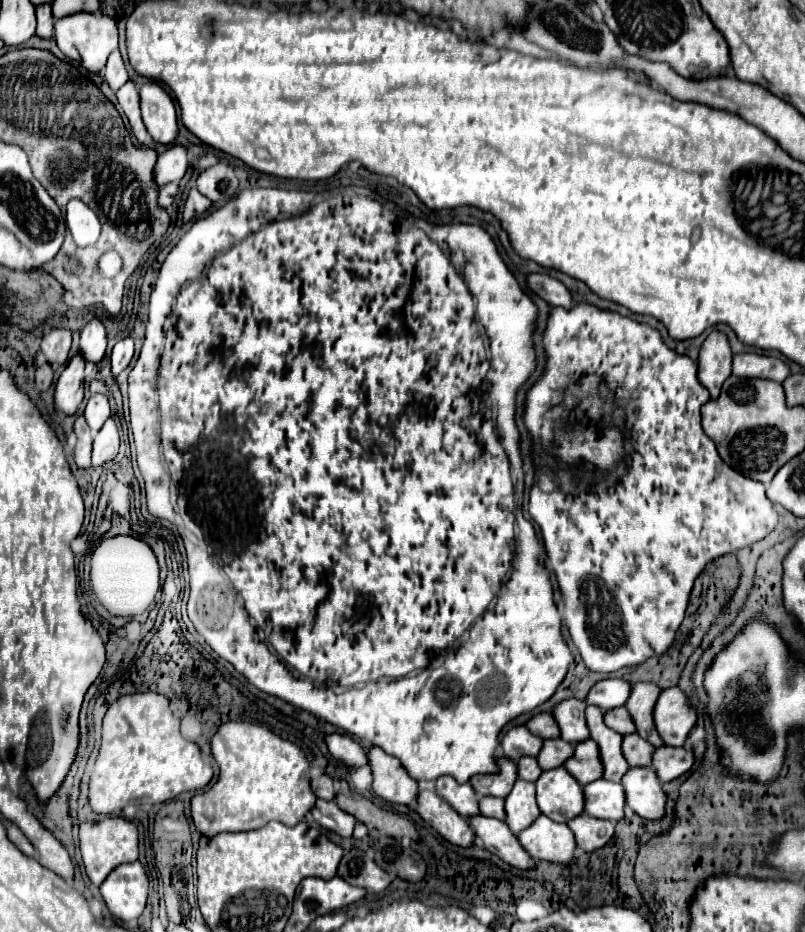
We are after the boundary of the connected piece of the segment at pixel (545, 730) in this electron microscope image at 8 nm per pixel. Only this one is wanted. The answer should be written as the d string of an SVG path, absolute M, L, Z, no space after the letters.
M540 712L540 714L536 714L536 716L532 716L528 722L526 722L526 728L532 732L532 734L536 734L536 736L540 736L540 738L558 738L560 734L560 730L558 730L558 724L556 724L556 720L552 718L552 714L548 714L548 712Z

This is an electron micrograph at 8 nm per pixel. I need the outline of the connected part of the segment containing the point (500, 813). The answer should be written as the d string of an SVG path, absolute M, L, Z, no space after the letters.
M496 796L480 798L480 814L504 820L504 800L500 800Z

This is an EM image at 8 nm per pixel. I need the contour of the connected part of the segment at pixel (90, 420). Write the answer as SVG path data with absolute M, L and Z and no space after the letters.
M94 394L88 400L86 408L84 408L84 420L86 420L86 424L90 426L92 432L98 432L108 418L110 418L108 398L104 394Z

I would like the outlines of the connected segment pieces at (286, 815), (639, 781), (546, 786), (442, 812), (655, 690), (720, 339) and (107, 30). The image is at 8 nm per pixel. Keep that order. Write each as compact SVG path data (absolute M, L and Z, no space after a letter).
M226 722L212 738L212 754L220 766L218 782L192 798L192 820L204 836L258 830L270 820L296 826L316 804L310 788L310 762L302 750L250 722Z
M638 766L630 768L620 784L624 786L626 804L640 814L646 820L658 820L664 814L666 794L662 792L662 786L656 778L656 772L652 766Z
M562 766L544 770L536 780L536 802L542 814L566 822L584 810L582 786Z
M418 792L416 812L448 842L458 846L470 846L474 842L468 820L462 818L454 808L450 808L450 804L446 804L446 800L442 800L436 792Z
M638 682L638 684L632 684L630 696L624 704L636 724L636 734L642 736L644 740L648 740L654 748L664 744L664 742L660 742L660 736L658 736L658 732L654 728L654 720L652 720L652 704L656 704L658 694L660 694L660 688L656 684Z
M712 330L702 344L698 358L698 380L710 390L712 398L720 396L724 380L732 374L732 350L724 332Z
M76 12L54 22L54 40L70 60L80 62L88 72L100 72L110 52L118 48L118 28L116 22L102 12Z

